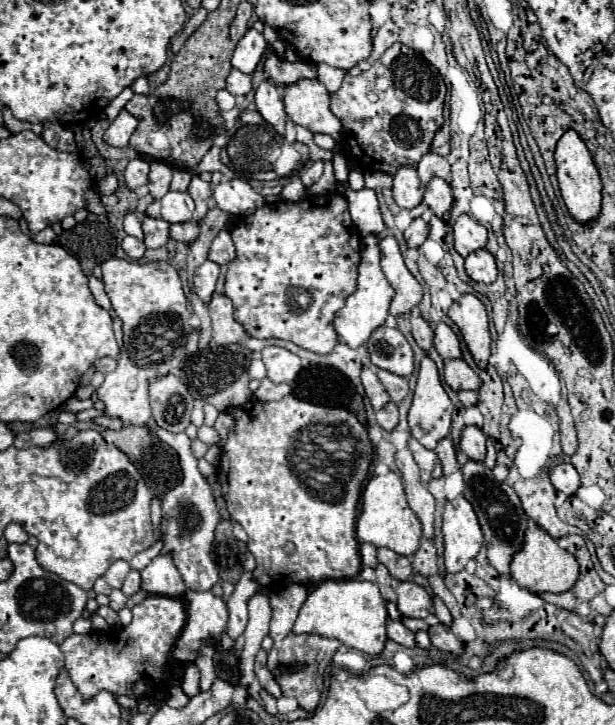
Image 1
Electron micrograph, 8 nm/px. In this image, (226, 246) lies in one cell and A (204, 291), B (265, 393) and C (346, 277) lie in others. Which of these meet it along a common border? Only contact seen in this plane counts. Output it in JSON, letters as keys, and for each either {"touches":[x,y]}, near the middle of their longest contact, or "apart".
{"A":{"touches":[213,261]},"B":"apart","C":{"touches":[233,244]}}

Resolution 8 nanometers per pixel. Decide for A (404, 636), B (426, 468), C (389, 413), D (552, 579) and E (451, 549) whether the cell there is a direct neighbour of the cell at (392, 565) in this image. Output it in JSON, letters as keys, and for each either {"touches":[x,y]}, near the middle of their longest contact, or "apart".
{"A":"apart","B":"apart","C":"apart","D":"apart","E":"apart"}

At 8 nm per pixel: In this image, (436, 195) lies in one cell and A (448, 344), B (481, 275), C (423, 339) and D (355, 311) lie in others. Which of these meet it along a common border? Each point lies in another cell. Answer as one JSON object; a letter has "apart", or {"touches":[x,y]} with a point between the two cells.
{"A":"apart","B":"apart","C":"apart","D":"apart"}

